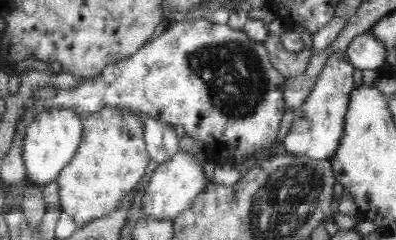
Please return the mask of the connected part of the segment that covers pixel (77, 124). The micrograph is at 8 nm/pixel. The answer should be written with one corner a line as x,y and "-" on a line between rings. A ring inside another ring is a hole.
69,108
42,110
28,125
22,146
22,160
26,166
28,180
36,184
55,181
62,169
76,157
84,129
84,118

